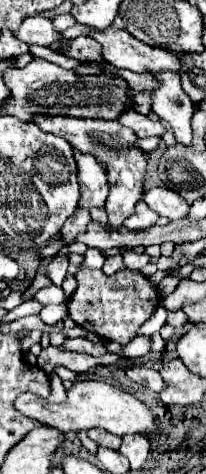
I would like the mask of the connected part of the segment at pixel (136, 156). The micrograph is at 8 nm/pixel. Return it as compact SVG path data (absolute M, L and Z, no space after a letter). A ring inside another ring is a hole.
M40 118L36 124L42 130L48 130L52 134L60 134L66 138L72 146L84 150L84 154L96 154L100 156L100 162L108 166L108 182L110 182L110 194L106 200L106 212L108 212L108 224L110 226L122 226L124 218L132 214L136 202L142 200L142 178L146 174L146 154L138 148L134 148L136 136L132 130L120 126L114 120L82 120L82 118Z

